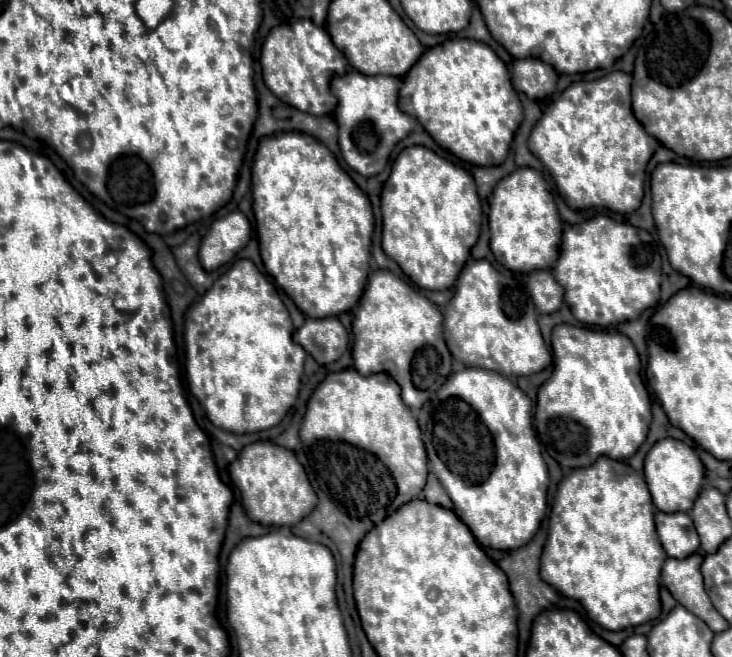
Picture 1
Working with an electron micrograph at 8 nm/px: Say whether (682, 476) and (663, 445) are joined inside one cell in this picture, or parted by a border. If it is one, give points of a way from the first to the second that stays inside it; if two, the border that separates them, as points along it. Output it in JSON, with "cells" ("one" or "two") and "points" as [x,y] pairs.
{"cells":"one","points":[[676,459]]}

